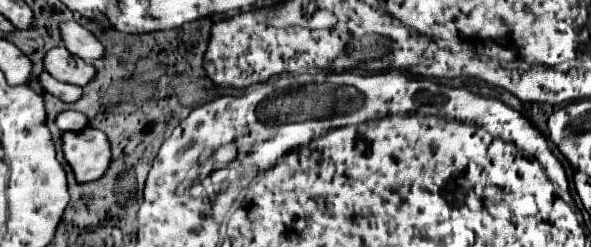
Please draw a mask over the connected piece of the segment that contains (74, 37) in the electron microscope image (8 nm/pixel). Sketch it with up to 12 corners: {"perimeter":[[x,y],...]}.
{"perimeter":[[61,21],[63,45],[87,63],[103,57],[103,45],[83,25]]}

